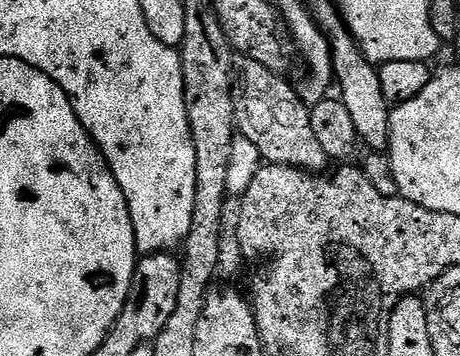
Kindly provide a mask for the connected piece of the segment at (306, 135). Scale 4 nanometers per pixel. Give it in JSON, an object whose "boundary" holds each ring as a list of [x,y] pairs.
{"boundary":[[[235,56],[232,111],[237,132],[256,147],[263,162],[321,174],[325,170],[322,168],[328,165],[328,159],[312,131],[311,106],[286,79],[283,74],[268,71],[268,67],[256,63],[256,59]]]}

